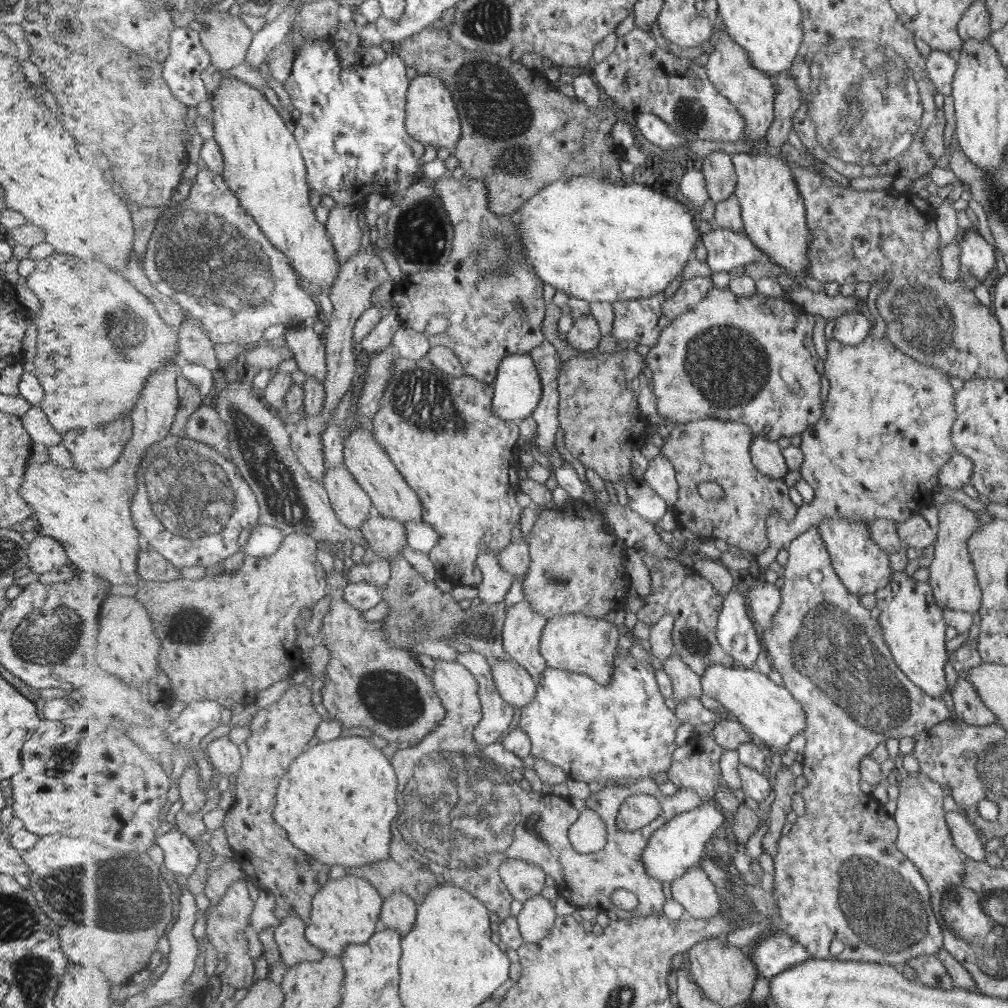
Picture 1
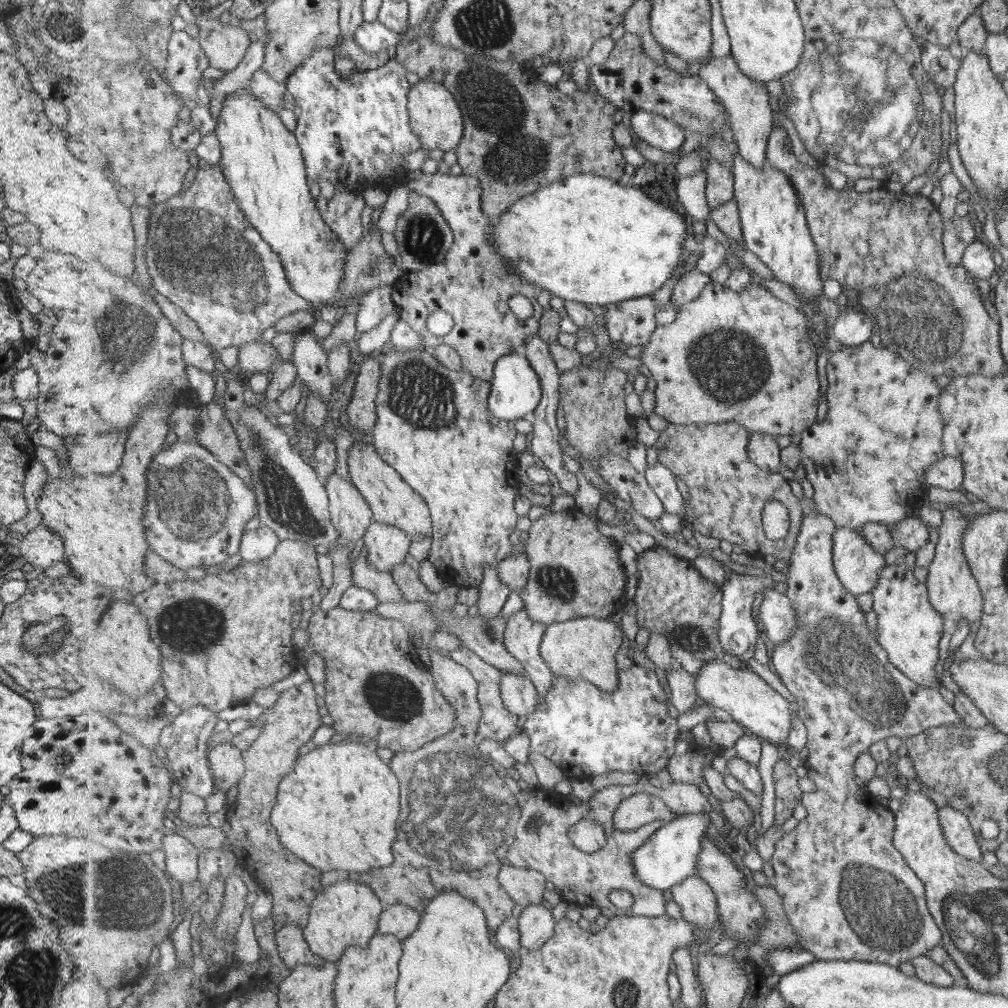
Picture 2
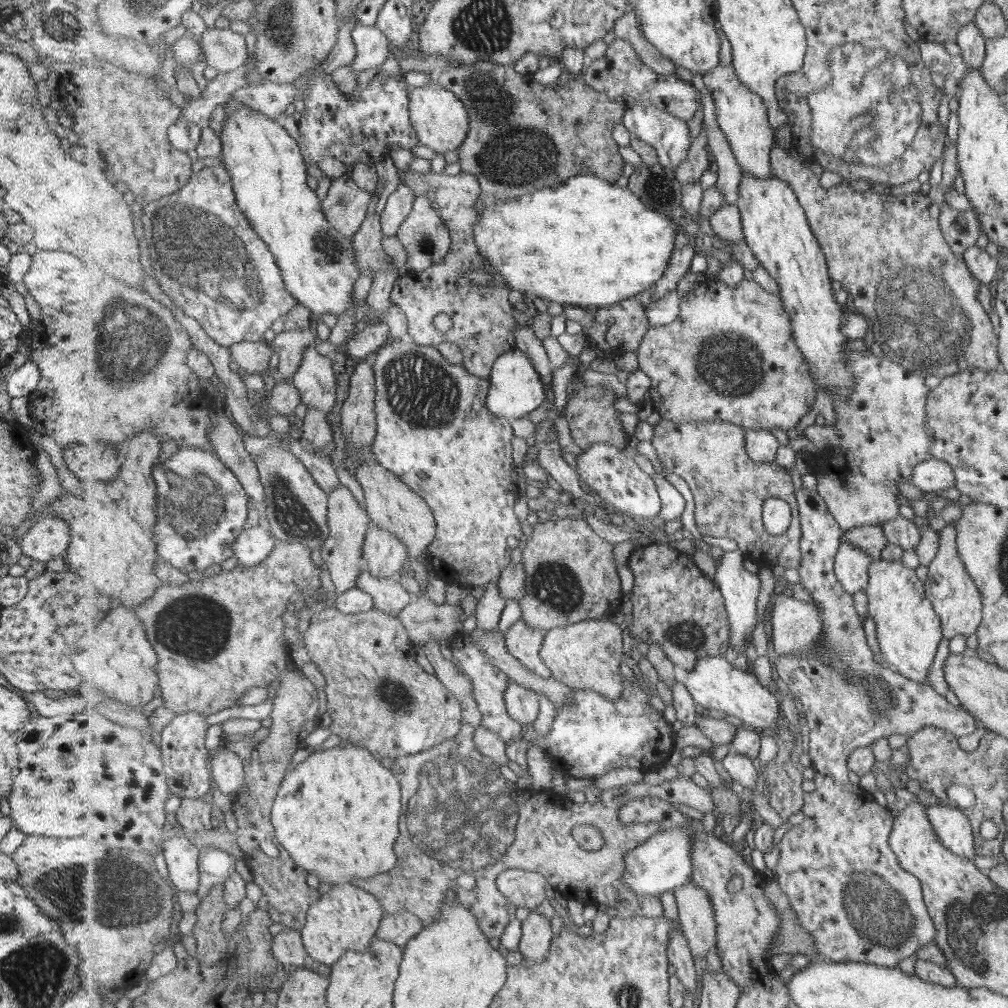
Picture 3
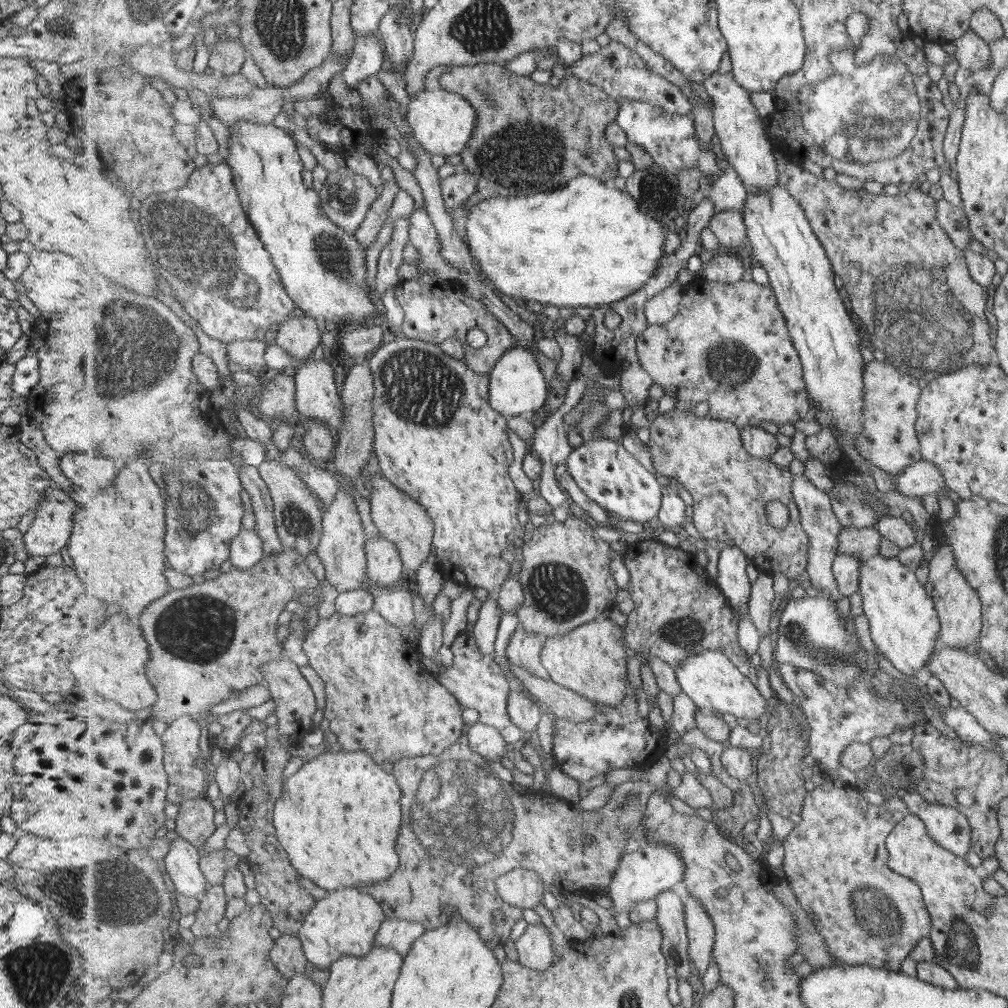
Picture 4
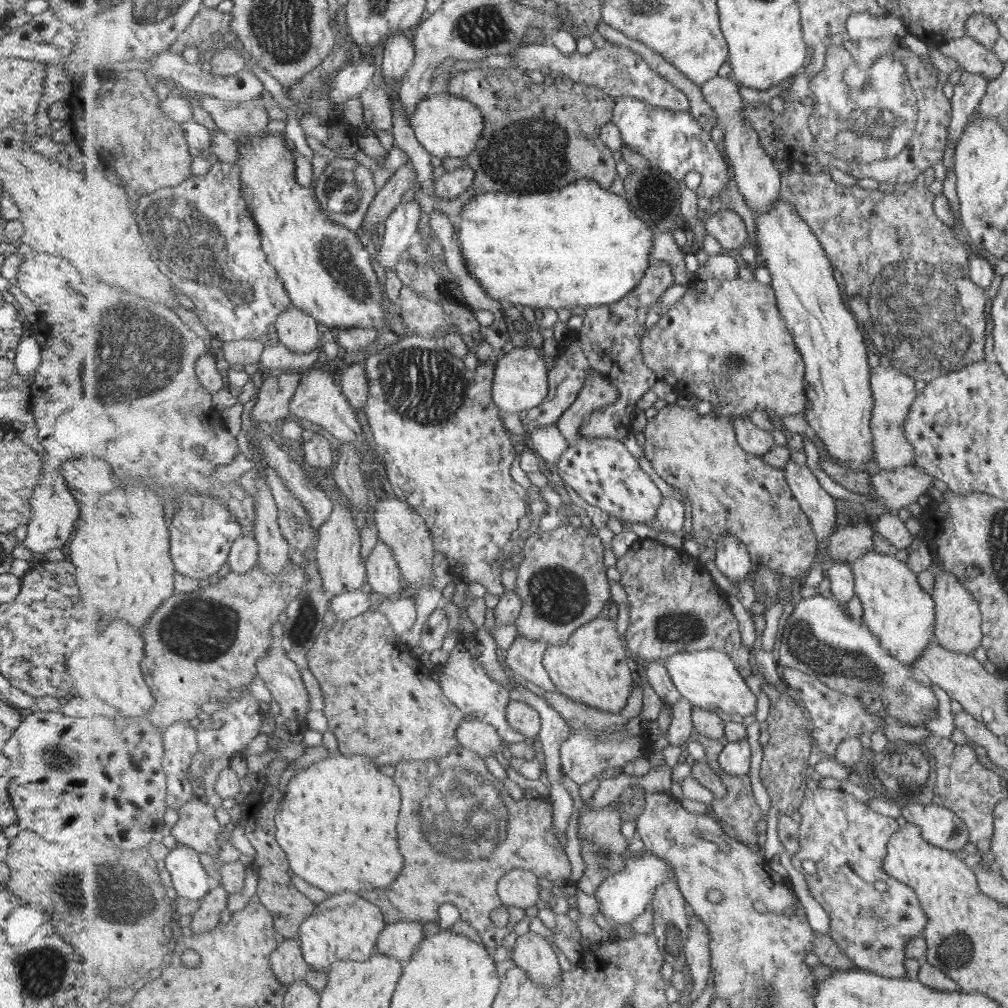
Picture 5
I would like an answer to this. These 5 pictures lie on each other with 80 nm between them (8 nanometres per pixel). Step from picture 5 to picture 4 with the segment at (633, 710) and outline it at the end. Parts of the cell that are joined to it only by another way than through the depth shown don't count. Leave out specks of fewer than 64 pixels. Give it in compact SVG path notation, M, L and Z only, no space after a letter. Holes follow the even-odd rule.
M508 662L510 672L527 685L527 689L544 702L558 719L571 720L575 724L583 724L593 720L597 714L603 714L600 706L591 703L587 698L580 696L577 692L565 688L553 680L542 680L532 672L526 671L519 665Z

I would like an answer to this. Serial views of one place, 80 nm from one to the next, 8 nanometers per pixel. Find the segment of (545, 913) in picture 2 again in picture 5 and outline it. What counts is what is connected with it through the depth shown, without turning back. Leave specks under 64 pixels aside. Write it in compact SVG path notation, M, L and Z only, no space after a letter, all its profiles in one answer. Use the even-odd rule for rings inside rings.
M529 931L519 936L508 957L524 968L529 978L541 986L555 988L563 982L559 958L553 946L542 935Z

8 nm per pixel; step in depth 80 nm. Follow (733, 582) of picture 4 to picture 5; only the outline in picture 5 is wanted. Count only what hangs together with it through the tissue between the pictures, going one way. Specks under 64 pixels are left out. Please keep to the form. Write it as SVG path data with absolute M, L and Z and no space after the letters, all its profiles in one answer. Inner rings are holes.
M726 534L718 538L717 542L717 566L719 570L733 582L737 582L736 590L739 589L741 581L748 578L752 561L750 552L745 543L742 543L736 536Z

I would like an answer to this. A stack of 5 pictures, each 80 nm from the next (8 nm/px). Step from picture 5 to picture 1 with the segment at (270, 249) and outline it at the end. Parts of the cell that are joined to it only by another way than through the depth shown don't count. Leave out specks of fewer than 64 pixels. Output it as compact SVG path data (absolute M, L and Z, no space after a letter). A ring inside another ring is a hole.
M234 77L221 78L220 87L214 90L211 105L213 137L224 153L225 166L221 174L232 191L240 197L240 205L253 216L253 220L257 220L257 225L266 238L289 258L293 268L300 274L305 292L309 292L309 296L316 299L321 291L330 293L342 266L326 226L317 222L315 209L311 208L308 167L294 132L285 126L285 120L281 118L279 110L267 100L263 91Z

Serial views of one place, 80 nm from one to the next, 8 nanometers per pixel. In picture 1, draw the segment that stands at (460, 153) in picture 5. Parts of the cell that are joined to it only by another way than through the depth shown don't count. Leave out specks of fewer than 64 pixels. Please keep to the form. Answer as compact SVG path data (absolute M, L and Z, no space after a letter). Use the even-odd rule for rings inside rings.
M417 75L411 80L408 90L406 128L425 146L446 148L455 152L462 135L462 118L457 110L456 100L448 85L441 78L429 75Z

